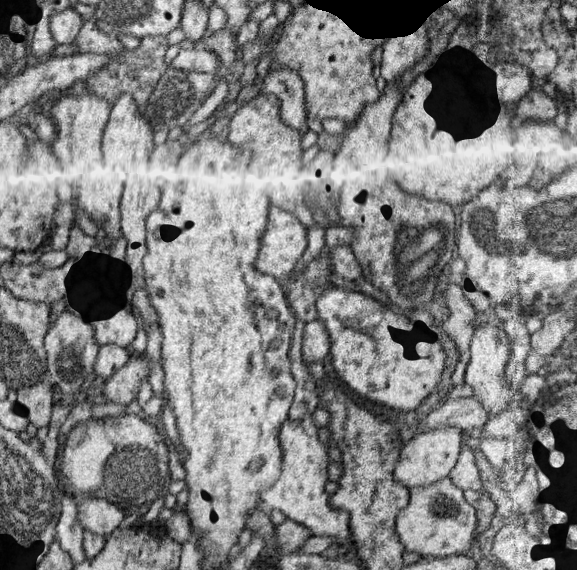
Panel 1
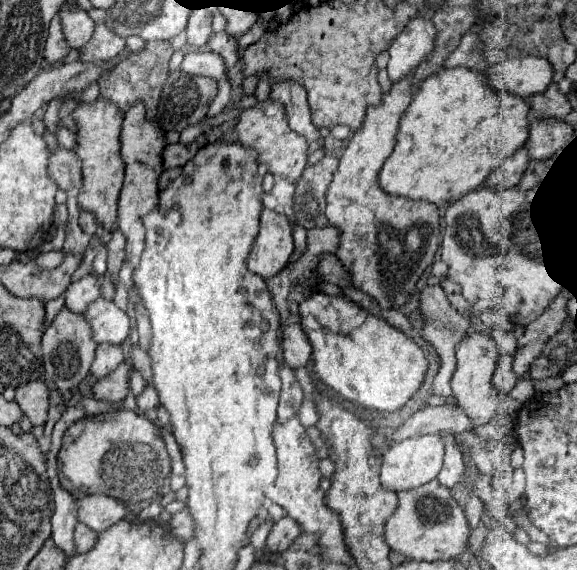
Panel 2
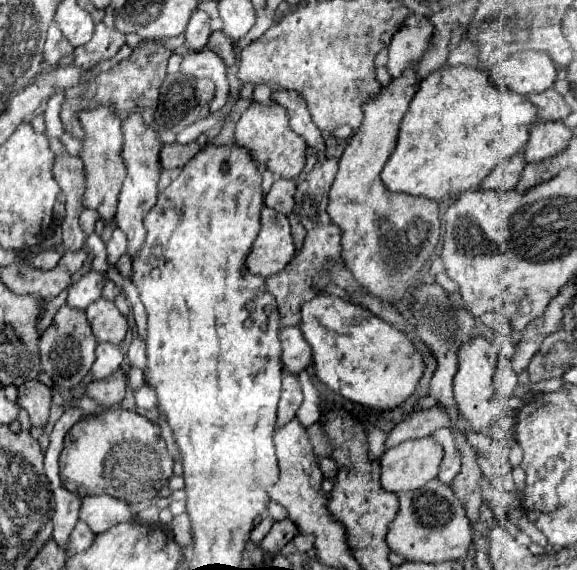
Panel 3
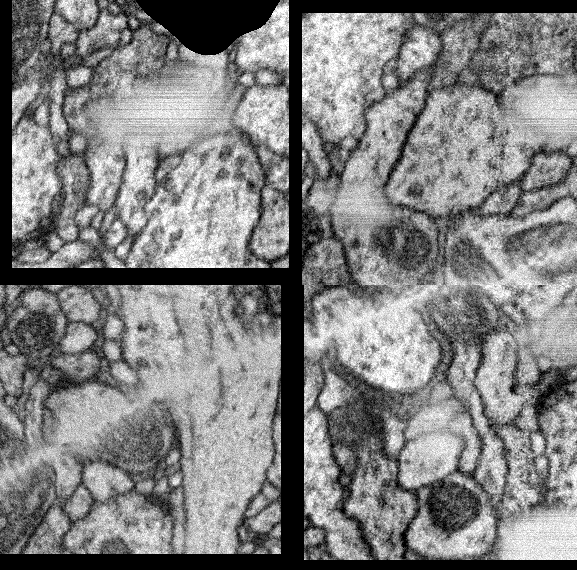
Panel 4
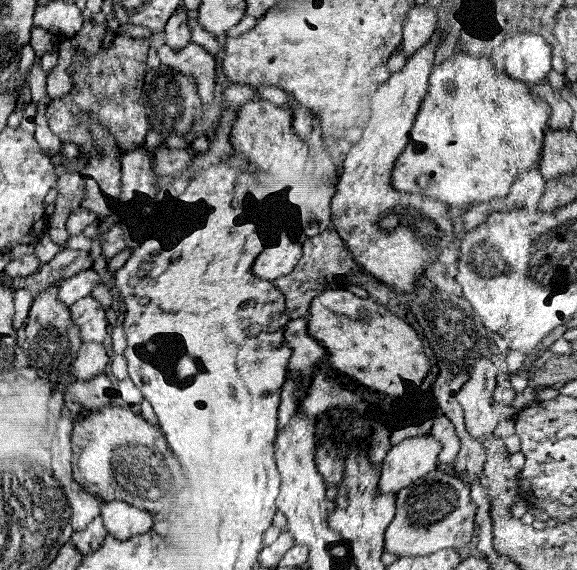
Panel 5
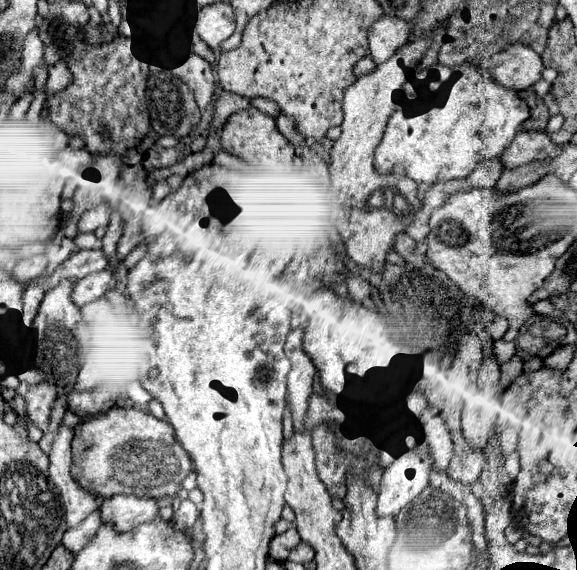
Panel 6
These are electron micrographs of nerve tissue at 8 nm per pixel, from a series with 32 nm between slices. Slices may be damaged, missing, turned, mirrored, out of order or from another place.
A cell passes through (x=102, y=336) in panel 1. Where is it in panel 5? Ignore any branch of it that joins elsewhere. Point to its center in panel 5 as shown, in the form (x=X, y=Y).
(x=87, y=313)

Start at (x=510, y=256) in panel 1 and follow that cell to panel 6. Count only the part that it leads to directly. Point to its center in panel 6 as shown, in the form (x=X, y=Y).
(x=497, y=246)

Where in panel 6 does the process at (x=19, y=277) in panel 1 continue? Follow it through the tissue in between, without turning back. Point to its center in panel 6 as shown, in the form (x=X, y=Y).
(x=84, y=262)

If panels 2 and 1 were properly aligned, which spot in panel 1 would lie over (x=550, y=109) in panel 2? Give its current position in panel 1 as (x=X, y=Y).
(x=535, y=114)

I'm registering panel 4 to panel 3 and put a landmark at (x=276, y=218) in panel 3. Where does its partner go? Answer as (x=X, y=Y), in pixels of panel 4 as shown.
(x=276, y=199)

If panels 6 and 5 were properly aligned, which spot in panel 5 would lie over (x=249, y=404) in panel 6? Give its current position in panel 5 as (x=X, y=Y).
(x=238, y=401)

